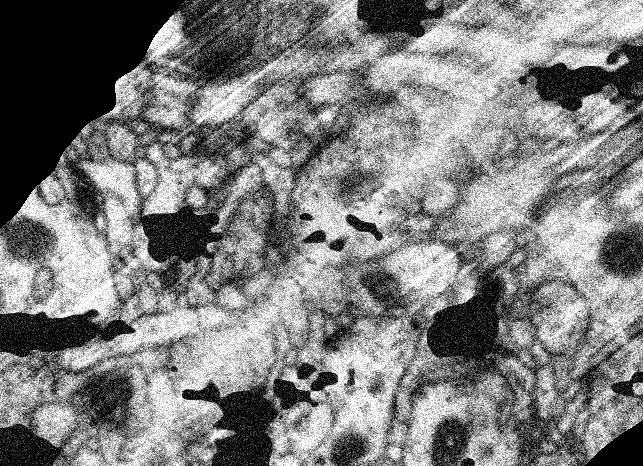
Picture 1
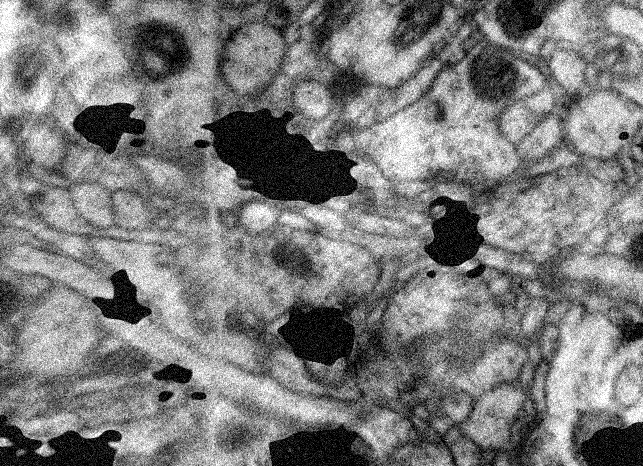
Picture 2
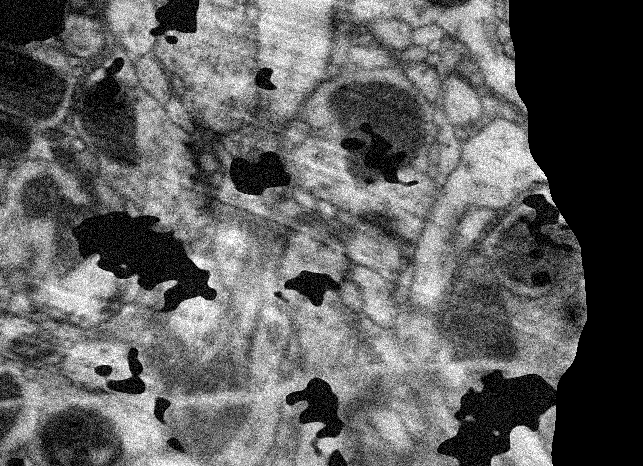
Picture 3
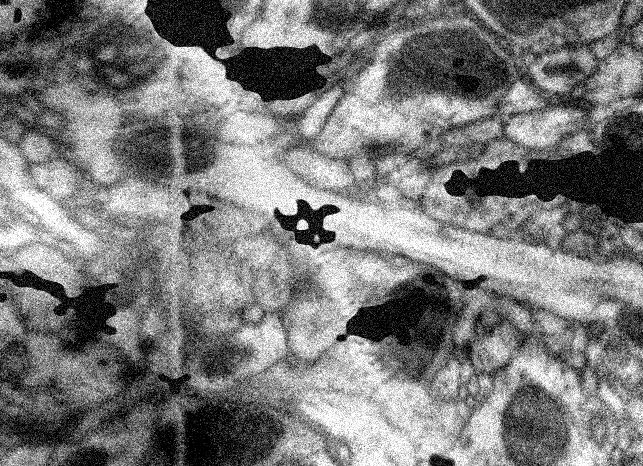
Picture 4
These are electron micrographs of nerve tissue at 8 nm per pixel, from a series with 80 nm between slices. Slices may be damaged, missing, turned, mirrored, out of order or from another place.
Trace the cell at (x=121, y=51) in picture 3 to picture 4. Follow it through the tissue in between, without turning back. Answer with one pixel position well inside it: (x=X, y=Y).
(x=522, y=99)

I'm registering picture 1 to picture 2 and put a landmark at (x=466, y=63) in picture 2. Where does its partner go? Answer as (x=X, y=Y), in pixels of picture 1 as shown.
(x=378, y=440)

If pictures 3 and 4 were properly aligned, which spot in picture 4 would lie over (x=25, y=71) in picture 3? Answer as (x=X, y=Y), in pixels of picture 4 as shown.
(x=532, y=3)

